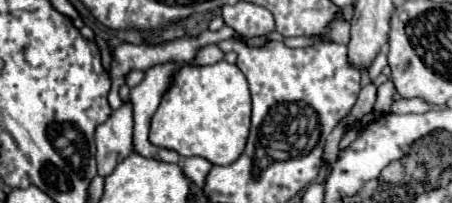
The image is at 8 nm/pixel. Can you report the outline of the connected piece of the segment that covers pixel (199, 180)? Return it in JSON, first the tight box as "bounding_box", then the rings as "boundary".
{"bounding_box":[183,157,211,187],"boundary":[[[189,157],[183,161],[183,169],[187,171],[187,177],[197,185],[197,187],[203,187],[205,185],[205,179],[207,179],[207,173],[211,171],[211,163],[203,157]]]}

